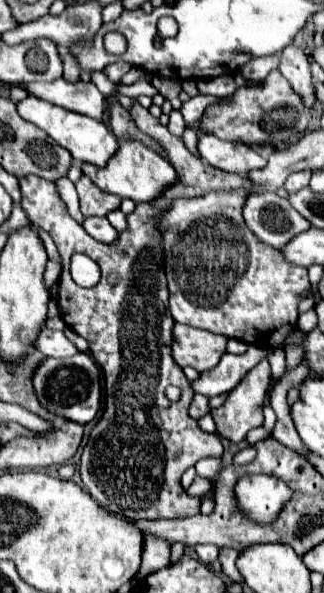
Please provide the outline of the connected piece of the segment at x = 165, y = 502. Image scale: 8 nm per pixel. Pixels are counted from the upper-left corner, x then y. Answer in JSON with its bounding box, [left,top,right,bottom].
[20,99,250,521]

